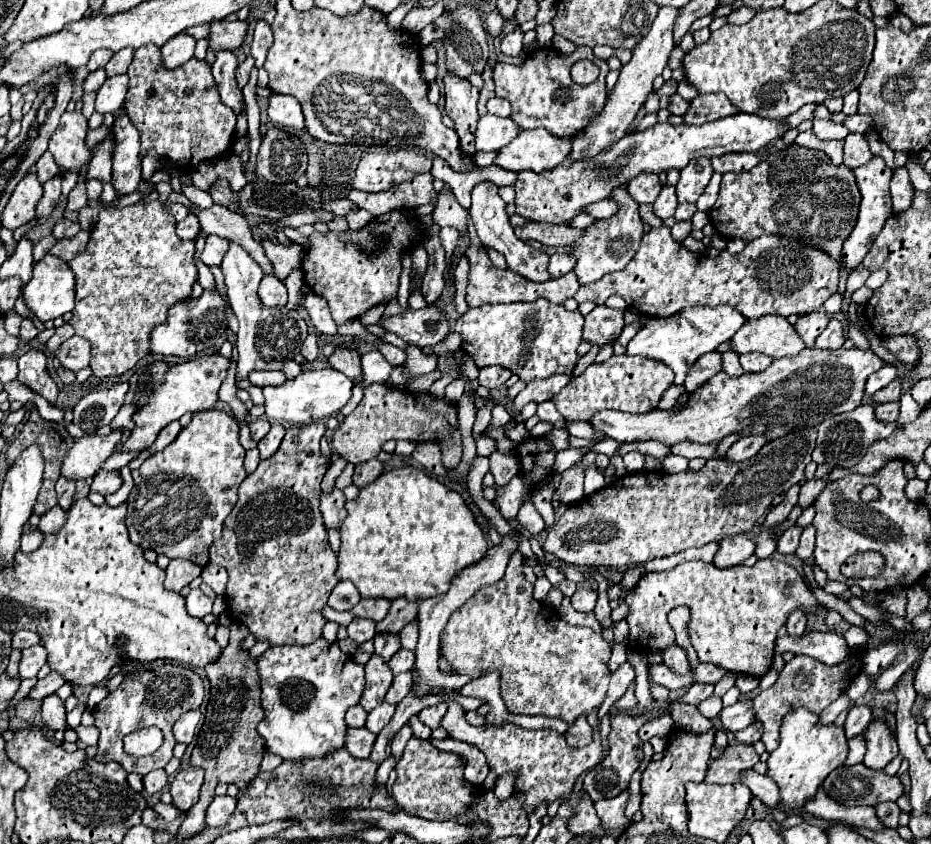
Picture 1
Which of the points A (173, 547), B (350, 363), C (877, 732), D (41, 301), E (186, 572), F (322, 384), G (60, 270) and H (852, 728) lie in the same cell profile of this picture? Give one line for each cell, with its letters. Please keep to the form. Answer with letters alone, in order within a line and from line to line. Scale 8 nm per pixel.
A
B
C
D G
E
F
H

